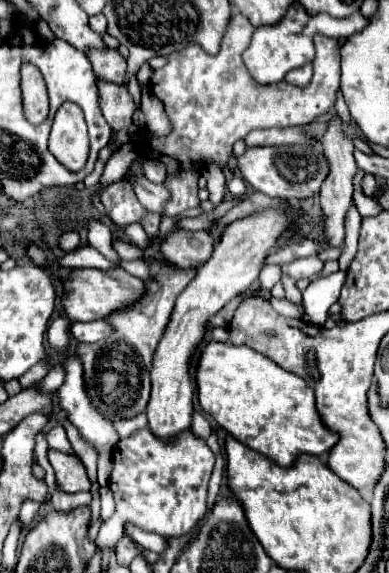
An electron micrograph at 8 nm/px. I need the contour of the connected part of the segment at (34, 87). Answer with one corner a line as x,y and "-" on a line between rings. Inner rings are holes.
25,63
21,68
22,104
24,116
32,124
44,122
48,114
48,94
40,70
32,64

